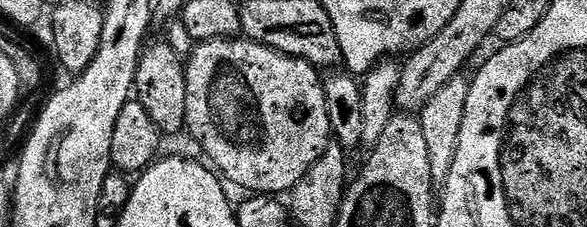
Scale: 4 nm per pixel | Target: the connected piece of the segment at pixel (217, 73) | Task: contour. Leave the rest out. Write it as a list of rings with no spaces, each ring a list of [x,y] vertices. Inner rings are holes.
[[[227,37],[217,41],[201,41],[195,46],[190,57],[187,58],[186,68],[186,133],[200,144],[200,149],[209,157],[207,160],[218,170],[219,176],[225,182],[233,181],[236,185],[248,189],[252,195],[284,195],[295,187],[306,171],[310,170],[315,161],[326,151],[327,145],[333,140],[330,127],[330,115],[326,115],[326,95],[322,84],[321,74],[316,66],[306,63],[297,57],[274,51],[257,41]]]

